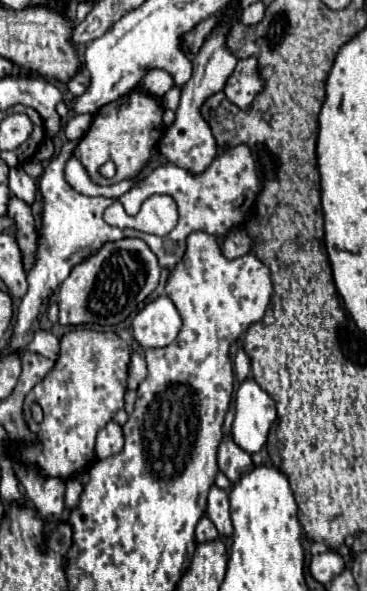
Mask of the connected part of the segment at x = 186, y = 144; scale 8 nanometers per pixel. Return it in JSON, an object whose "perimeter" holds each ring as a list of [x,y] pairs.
{"perimeter":[[[217,22],[215,28],[211,30],[211,34],[205,38],[199,54],[193,58],[193,76],[181,92],[181,102],[179,102],[179,108],[177,108],[177,120],[171,128],[167,128],[165,136],[159,142],[159,152],[165,154],[165,158],[169,162],[173,162],[181,168],[187,168],[189,172],[195,172],[195,174],[203,172],[217,154],[217,144],[215,144],[215,138],[211,134],[209,124],[201,116],[201,106],[205,104],[205,100],[209,96],[223,90],[227,78],[235,70],[237,58],[227,48],[229,30],[231,30],[231,24],[227,26],[227,24]]]}

